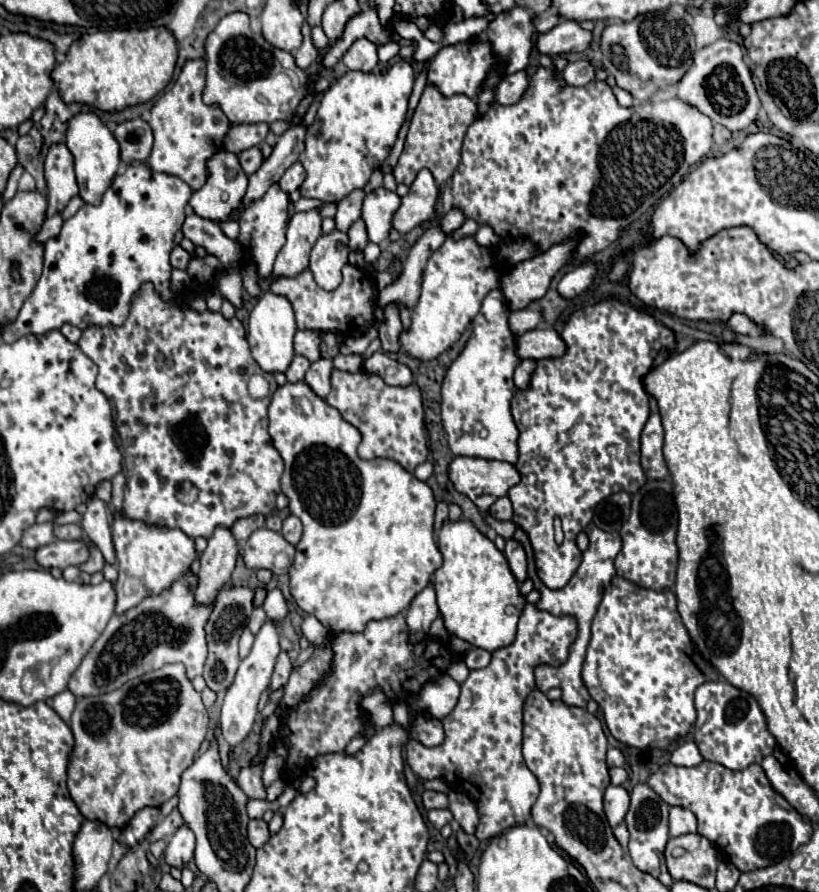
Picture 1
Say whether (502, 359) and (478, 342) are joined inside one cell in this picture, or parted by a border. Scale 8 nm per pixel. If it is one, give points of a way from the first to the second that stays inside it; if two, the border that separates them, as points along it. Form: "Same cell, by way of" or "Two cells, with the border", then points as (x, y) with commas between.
Same cell, by way of (503, 366)

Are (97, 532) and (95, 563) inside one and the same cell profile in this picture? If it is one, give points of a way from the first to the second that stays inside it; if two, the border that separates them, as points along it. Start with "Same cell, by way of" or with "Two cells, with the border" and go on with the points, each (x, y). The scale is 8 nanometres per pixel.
Two cells, with the border (85, 537), (88, 537), (100, 549), (100, 552), (102, 553), (105, 562)

